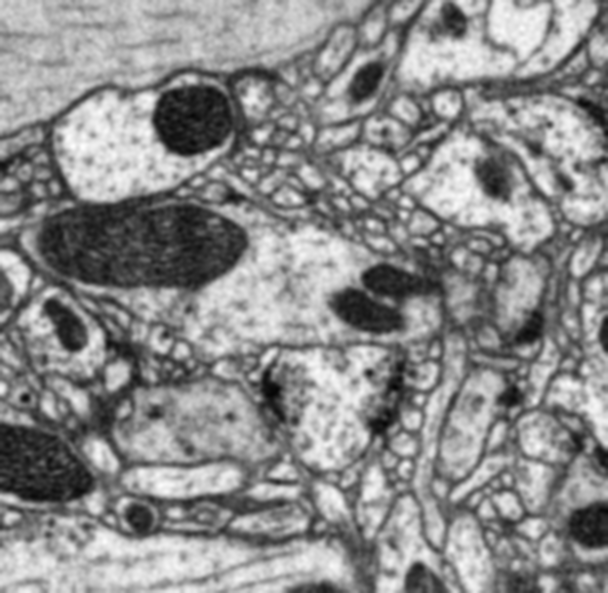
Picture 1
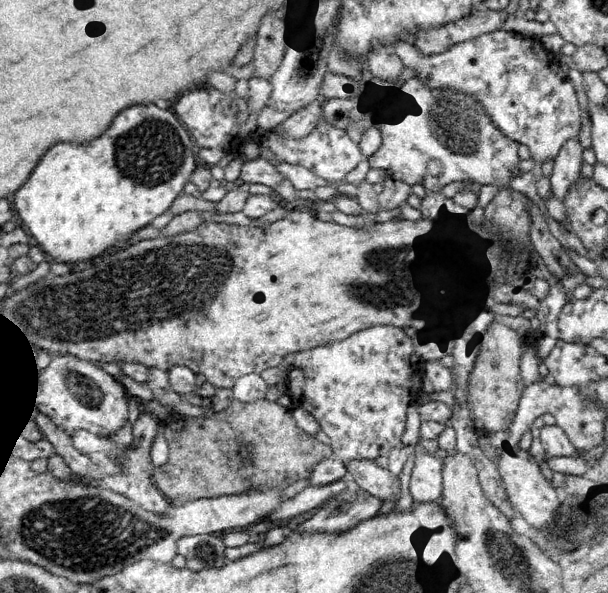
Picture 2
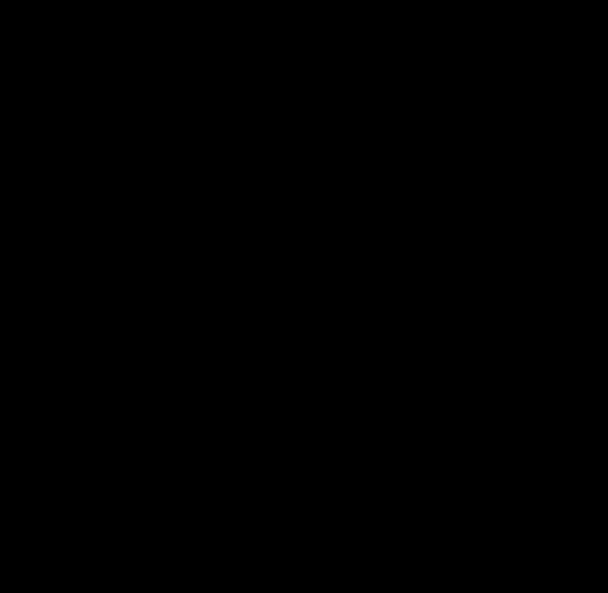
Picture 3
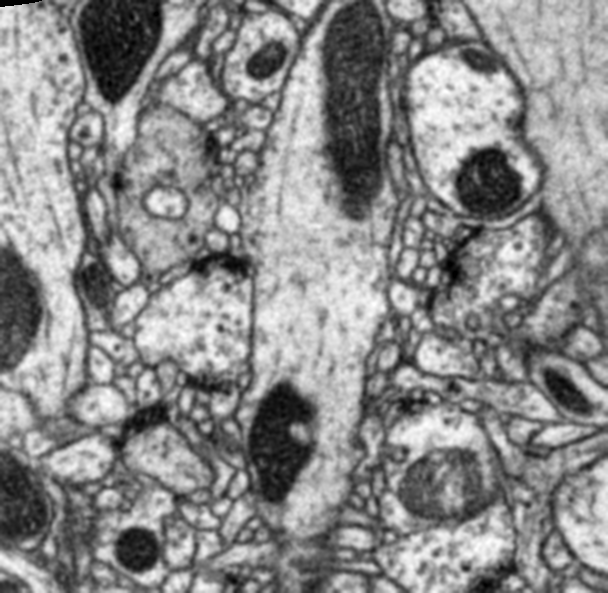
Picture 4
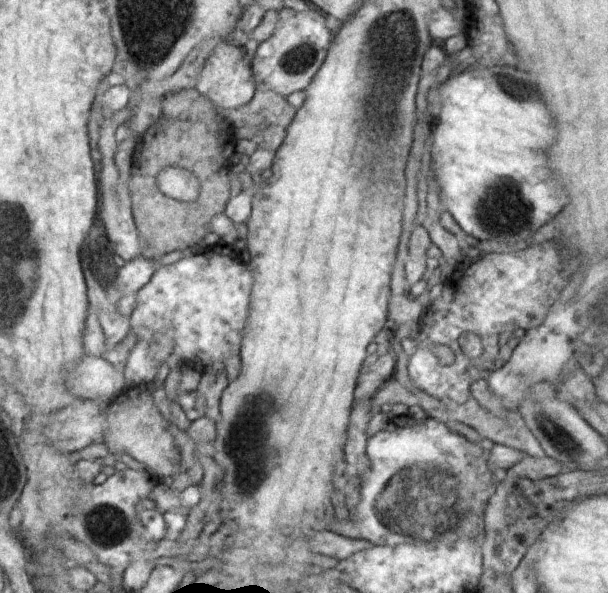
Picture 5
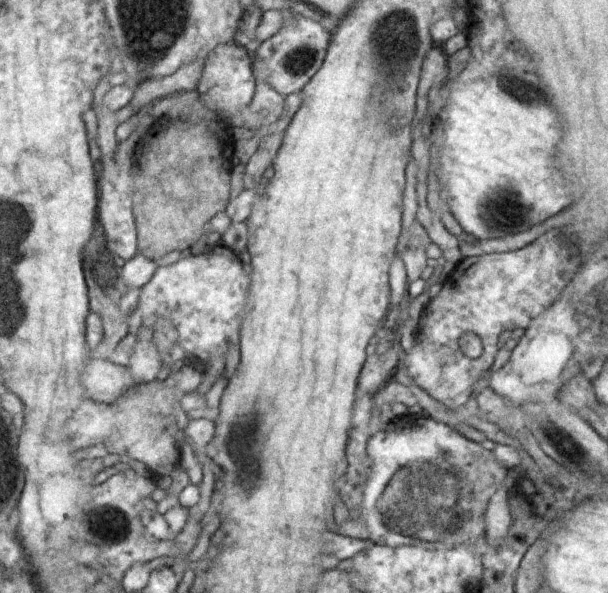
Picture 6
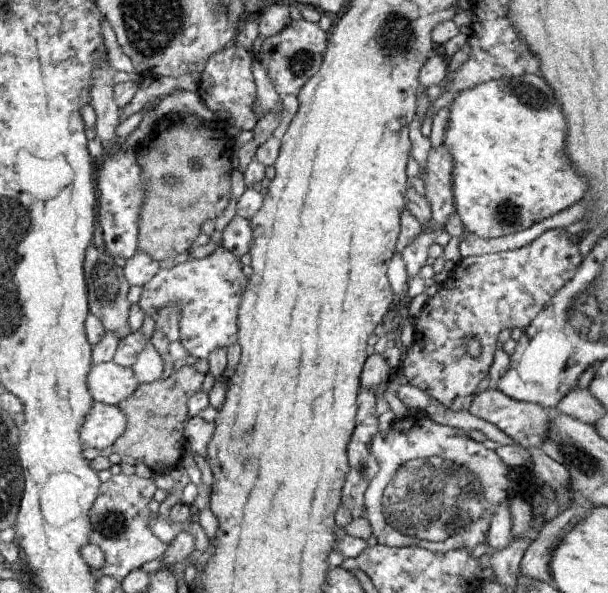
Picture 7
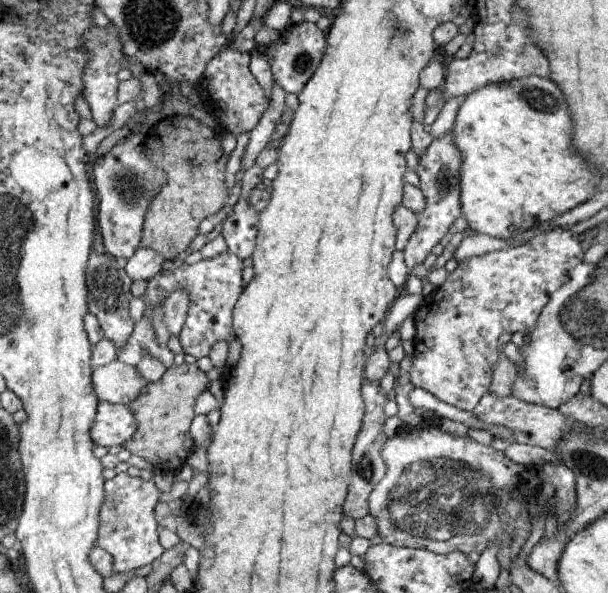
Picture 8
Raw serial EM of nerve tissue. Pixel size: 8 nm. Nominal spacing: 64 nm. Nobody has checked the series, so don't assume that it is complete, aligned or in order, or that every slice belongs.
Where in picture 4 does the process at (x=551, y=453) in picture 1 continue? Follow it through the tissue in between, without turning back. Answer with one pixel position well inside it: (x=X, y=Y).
(x=182, y=546)

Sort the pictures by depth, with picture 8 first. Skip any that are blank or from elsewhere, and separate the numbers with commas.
8, 7, 6, 5, 4, 2, 1

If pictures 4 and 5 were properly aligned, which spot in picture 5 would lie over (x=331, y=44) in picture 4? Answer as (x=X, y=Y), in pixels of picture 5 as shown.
(x=364, y=50)

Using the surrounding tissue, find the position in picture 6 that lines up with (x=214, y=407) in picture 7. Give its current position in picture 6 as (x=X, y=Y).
(x=214, y=407)

